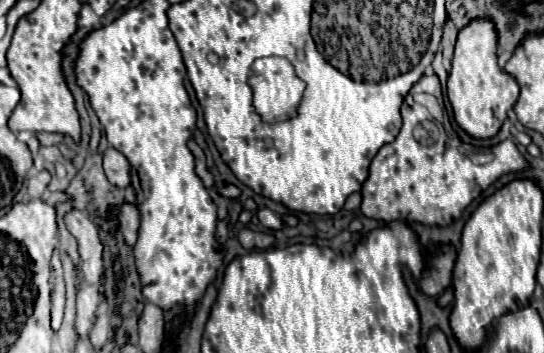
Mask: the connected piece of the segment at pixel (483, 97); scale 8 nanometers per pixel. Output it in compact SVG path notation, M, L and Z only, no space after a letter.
M473 18L461 28L455 44L453 68L447 78L447 96L455 112L457 124L473 138L491 138L499 132L507 110L519 98L517 80L497 64L497 30L489 18Z

